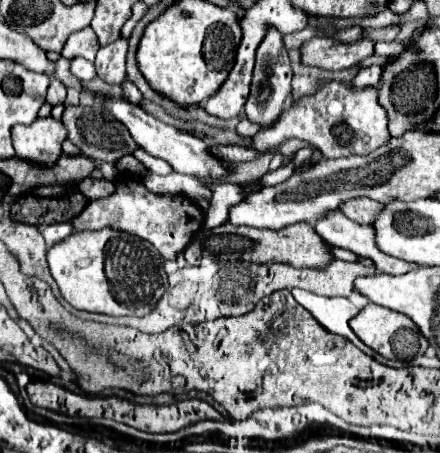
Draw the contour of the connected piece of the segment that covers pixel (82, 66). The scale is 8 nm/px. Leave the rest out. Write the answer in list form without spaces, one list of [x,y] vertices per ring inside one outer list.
[[[84,58],[72,60],[72,74],[78,76],[80,80],[92,80],[92,78],[96,78],[94,64],[88,62],[88,60],[84,60]]]

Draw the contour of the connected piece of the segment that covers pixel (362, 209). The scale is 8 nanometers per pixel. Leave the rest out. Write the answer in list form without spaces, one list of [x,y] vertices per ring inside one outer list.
[[[354,198],[342,204],[342,212],[358,224],[372,224],[380,214],[380,210],[382,210],[382,204],[368,198]]]

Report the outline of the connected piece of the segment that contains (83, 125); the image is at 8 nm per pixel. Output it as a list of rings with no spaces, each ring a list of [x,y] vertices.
[[[68,106],[64,110],[62,122],[68,130],[68,140],[72,144],[76,144],[82,150],[82,154],[92,158],[92,160],[116,164],[124,154],[132,154],[136,150],[136,142],[132,140],[128,128],[124,128],[124,124],[120,124],[112,114],[104,112],[100,106],[96,106],[96,108]]]

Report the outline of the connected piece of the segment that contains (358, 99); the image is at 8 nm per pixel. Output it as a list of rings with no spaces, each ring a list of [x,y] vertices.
[[[324,82],[320,92],[314,96],[304,96],[304,100],[296,104],[288,104],[276,124],[272,128],[260,130],[252,136],[250,148],[256,152],[268,152],[284,138],[302,138],[324,158],[342,158],[352,154],[370,154],[376,148],[388,144],[390,134],[386,128],[388,118],[384,116],[384,108],[380,108],[376,100],[376,88],[352,90],[340,82]]]

